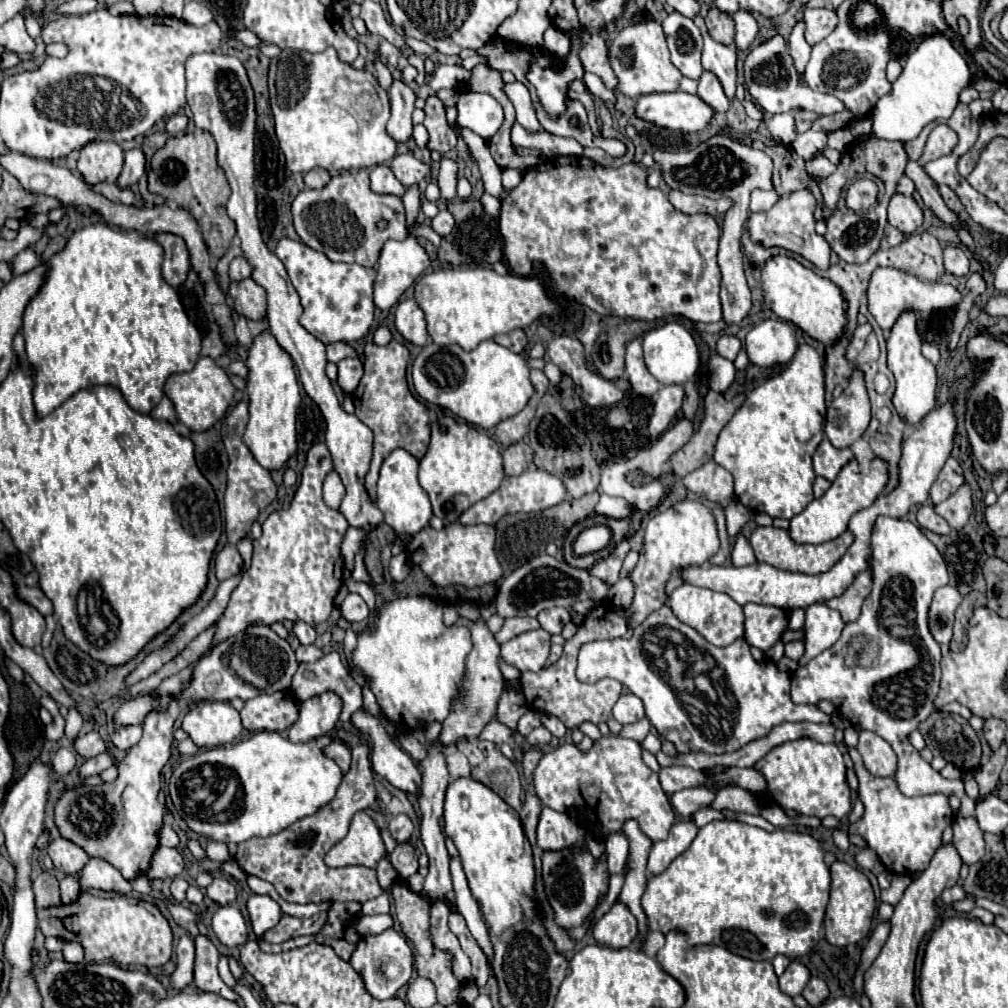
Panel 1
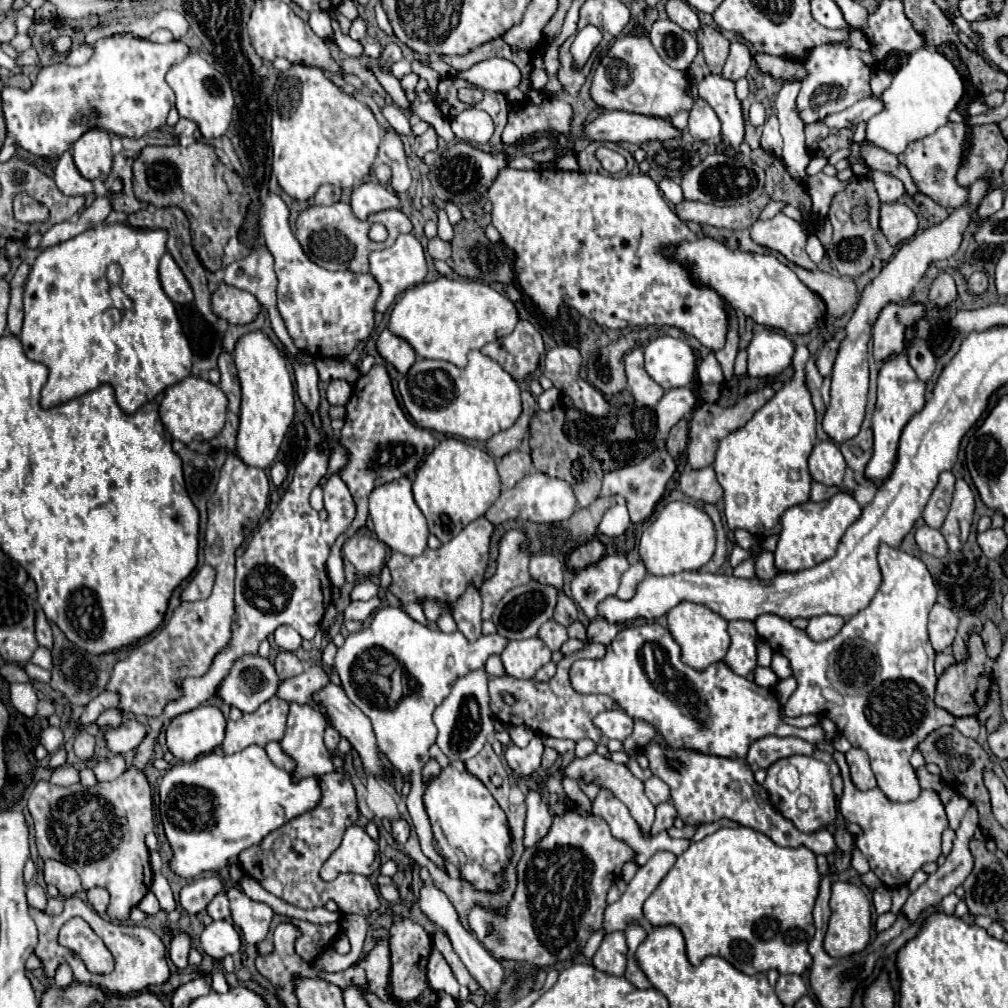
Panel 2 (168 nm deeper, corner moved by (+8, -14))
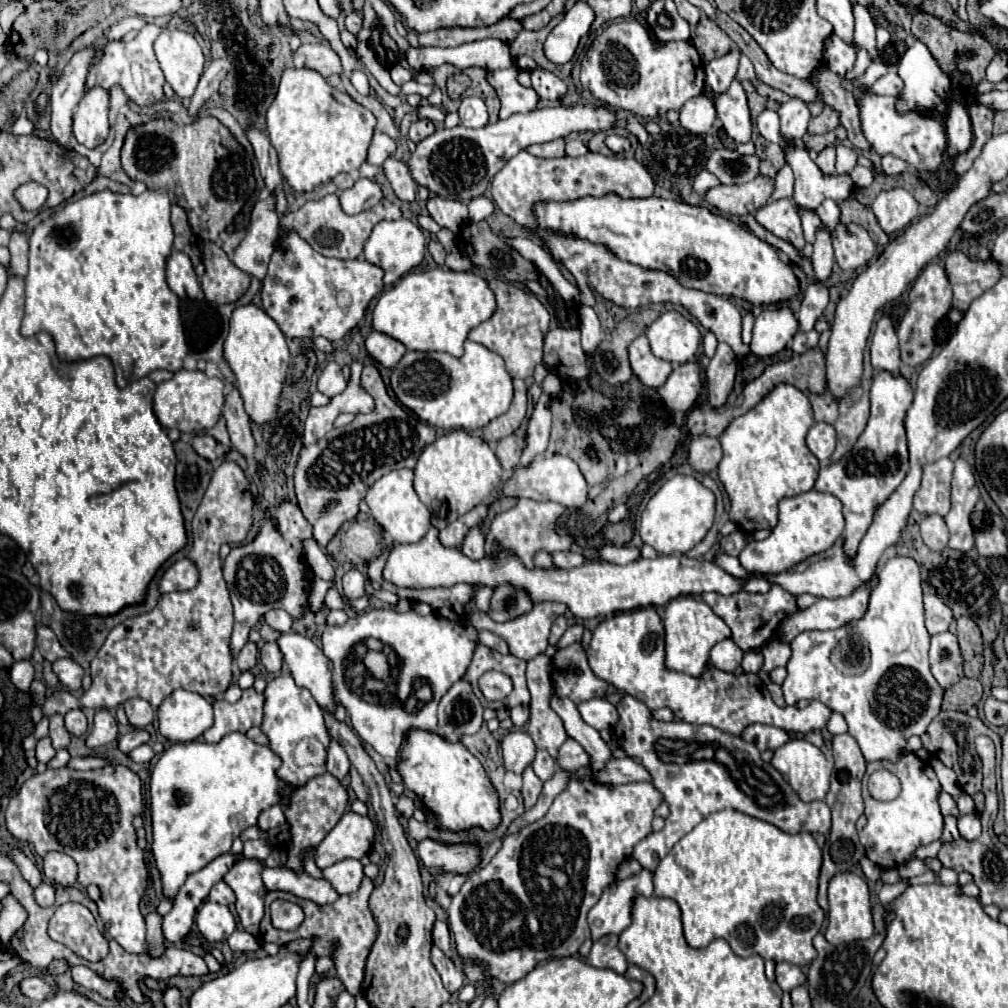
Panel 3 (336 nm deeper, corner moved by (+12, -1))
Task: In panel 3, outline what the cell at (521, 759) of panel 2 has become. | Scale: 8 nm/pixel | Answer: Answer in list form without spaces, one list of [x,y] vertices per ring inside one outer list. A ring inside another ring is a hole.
[[[517,730],[517,732],[509,732],[503,738],[501,750],[503,750],[505,768],[513,770],[515,774],[521,774],[533,762],[535,744],[525,730]]]

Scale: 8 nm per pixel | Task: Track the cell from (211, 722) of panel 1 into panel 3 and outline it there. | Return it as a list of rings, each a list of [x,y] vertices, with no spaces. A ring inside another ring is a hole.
[[[175,690],[157,710],[159,732],[171,742],[193,742],[213,726],[213,706],[201,694]]]

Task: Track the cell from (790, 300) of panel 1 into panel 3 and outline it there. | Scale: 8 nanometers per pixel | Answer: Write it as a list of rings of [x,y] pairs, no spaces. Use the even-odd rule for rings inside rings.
[[[609,194],[609,196],[601,196],[601,198],[585,196],[585,198],[579,198],[573,202],[543,202],[543,204],[535,206],[535,214],[539,218],[541,228],[567,232],[567,234],[575,234],[589,242],[605,244],[621,260],[627,260],[641,268],[665,270],[665,272],[673,274],[687,288],[711,292],[717,296],[743,298],[753,306],[787,302],[787,300],[793,300],[801,292],[799,280],[797,280],[793,268],[779,258],[777,250],[771,244],[759,240],[755,234],[751,234],[741,224],[735,224],[729,218],[711,214],[703,206],[689,206],[689,204],[677,202],[677,200],[661,200],[657,196],[623,200],[623,198],[617,198],[615,194]]]

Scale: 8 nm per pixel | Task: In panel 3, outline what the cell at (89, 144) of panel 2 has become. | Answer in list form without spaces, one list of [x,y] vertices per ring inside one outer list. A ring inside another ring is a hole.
[[[99,86],[85,92],[73,116],[73,134],[79,144],[95,148],[107,140],[109,134],[109,94]]]

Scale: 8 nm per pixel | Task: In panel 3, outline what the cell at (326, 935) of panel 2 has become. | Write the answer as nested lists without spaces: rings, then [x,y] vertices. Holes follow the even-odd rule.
[[[363,878],[361,886],[357,892],[353,894],[347,894],[347,896],[339,896],[337,902],[329,904],[329,906],[317,906],[315,902],[309,902],[309,900],[301,900],[301,898],[295,898],[287,892],[269,892],[267,898],[265,898],[265,918],[261,920],[261,938],[263,942],[275,942],[275,944],[289,944],[289,942],[295,942],[295,940],[303,940],[303,938],[313,938],[313,952],[317,956],[329,956],[331,954],[331,944],[337,940],[339,942],[339,950],[333,952],[335,956],[335,966],[337,966],[337,976],[341,978],[341,982],[345,984],[345,988],[351,992],[351,994],[361,994],[361,984],[363,984],[363,974],[365,974],[365,962],[367,962],[367,956],[369,956],[369,950],[377,938],[377,922],[369,910],[369,896],[373,892],[373,882],[369,878]],[[275,898],[285,898],[285,900],[291,900],[291,902],[297,902],[303,912],[305,912],[305,920],[303,924],[293,930],[293,932],[283,932],[283,930],[277,930],[271,926],[271,918],[269,918],[269,904],[275,900]]]

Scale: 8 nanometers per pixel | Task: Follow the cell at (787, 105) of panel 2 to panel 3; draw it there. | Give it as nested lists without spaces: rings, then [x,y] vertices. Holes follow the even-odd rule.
[[[787,140],[783,152],[785,152],[787,164],[795,174],[793,198],[799,206],[815,210],[825,198],[841,202],[851,196],[855,186],[851,176],[837,174],[831,178],[823,178],[817,164],[809,158],[809,152],[805,146],[799,146],[795,140]]]

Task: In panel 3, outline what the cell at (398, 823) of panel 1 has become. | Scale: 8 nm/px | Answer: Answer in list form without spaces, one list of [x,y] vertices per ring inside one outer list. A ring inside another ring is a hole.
[[[401,796],[401,798],[397,800],[395,808],[397,808],[397,812],[399,812],[405,820],[409,820],[409,818],[413,816],[413,812],[415,812],[415,806],[413,806],[413,802],[411,802],[407,796]]]

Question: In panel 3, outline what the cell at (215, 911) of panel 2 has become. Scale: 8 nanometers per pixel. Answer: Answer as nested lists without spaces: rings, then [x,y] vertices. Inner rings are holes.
[[[217,882],[211,892],[209,892],[209,898],[211,902],[217,902],[217,904],[223,904],[223,906],[231,906],[235,902],[235,894],[233,890],[225,884],[225,882]]]

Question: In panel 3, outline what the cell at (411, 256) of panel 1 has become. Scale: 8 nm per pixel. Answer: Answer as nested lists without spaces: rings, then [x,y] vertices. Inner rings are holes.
[[[407,218],[393,220],[393,222],[379,222],[365,242],[365,258],[385,270],[385,276],[383,276],[385,286],[391,286],[403,274],[407,274],[409,270],[419,266],[423,260],[423,254],[425,254],[423,230]]]

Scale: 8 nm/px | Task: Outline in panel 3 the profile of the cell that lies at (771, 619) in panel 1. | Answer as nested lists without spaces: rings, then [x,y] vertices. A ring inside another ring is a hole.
[[[727,638],[727,640],[723,640],[723,642],[719,642],[719,644],[713,646],[709,660],[719,670],[733,672],[735,668],[739,668],[741,658],[743,658],[743,650],[733,642],[733,638]]]

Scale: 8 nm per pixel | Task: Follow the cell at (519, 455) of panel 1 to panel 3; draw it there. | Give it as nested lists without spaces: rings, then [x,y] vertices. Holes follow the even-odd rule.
[[[519,436],[503,438],[503,440],[499,440],[499,444],[495,448],[495,456],[499,458],[499,462],[505,470],[513,470],[519,464],[521,452],[523,452],[523,438],[519,438]]]

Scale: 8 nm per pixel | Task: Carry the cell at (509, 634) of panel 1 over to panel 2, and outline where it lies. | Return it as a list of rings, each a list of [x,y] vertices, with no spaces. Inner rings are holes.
[[[387,607],[387,609],[377,611],[373,621],[367,627],[363,627],[357,633],[351,633],[345,639],[345,643],[337,649],[337,655],[335,655],[335,669],[341,677],[343,691],[353,701],[353,705],[357,705],[371,719],[379,753],[389,759],[389,763],[393,765],[393,769],[397,769],[401,773],[401,779],[405,783],[411,783],[411,791],[407,795],[407,809],[413,819],[415,831],[419,835],[423,853],[431,861],[435,861],[439,867],[443,867],[445,863],[431,847],[433,833],[431,833],[431,825],[429,825],[429,819],[427,819],[427,813],[423,807],[423,799],[421,799],[423,797],[421,771],[423,771],[425,763],[431,759],[429,747],[437,739],[437,727],[435,727],[431,715],[433,715],[435,707],[439,707],[443,703],[443,699],[449,695],[455,679],[467,675],[469,671],[483,669],[487,657],[501,653],[505,645],[507,645],[507,639],[497,633],[481,635],[477,641],[471,643],[465,639],[465,635],[461,631],[443,633],[439,629],[431,629],[427,625],[413,621],[399,607]],[[377,645],[381,649],[389,651],[393,657],[397,657],[397,661],[405,667],[405,671],[409,671],[409,675],[413,675],[413,679],[417,681],[417,691],[413,695],[405,695],[405,699],[401,699],[401,703],[397,703],[397,707],[393,707],[393,711],[381,711],[379,707],[365,703],[365,699],[361,699],[357,695],[357,691],[353,691],[353,681],[349,679],[349,667],[353,667],[353,659],[357,659],[357,655],[361,655],[361,651],[367,651],[369,647],[377,647]]]

